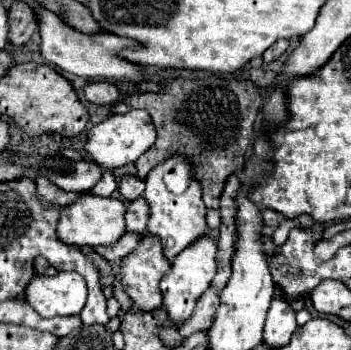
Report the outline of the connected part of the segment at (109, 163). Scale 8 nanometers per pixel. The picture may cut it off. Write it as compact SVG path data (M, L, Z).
M129 110L127 114L109 116L101 124L93 126L87 132L85 152L87 152L87 158L93 160L103 170L117 170L127 164L133 164L153 142L155 142L155 130L149 114L143 110Z

